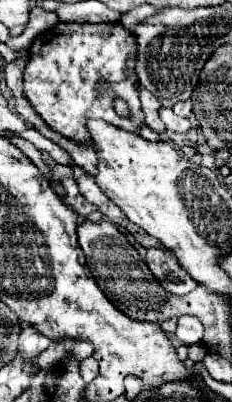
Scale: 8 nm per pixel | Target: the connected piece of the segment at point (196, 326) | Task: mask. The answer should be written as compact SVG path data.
M179 317L177 319L177 331L175 337L185 343L185 345L193 345L193 343L201 343L203 339L203 325L197 317Z

